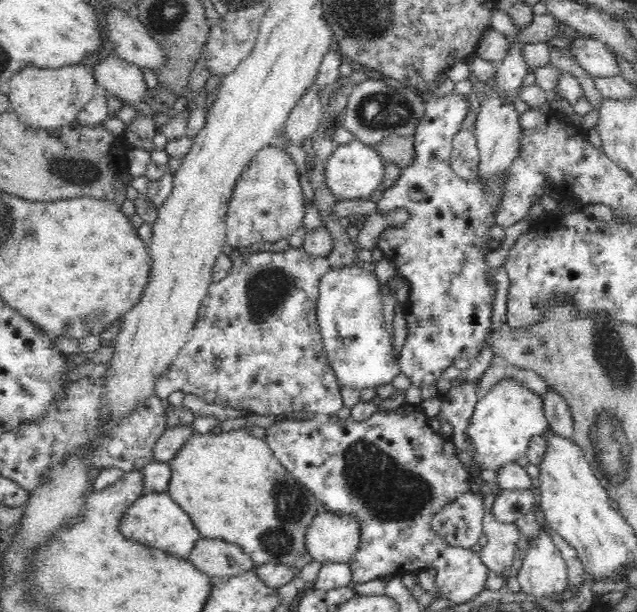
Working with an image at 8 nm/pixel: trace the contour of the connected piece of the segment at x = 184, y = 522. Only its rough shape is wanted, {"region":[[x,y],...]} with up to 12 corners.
{"region":[[168,492],[144,494],[119,530],[189,560],[201,538]]}

